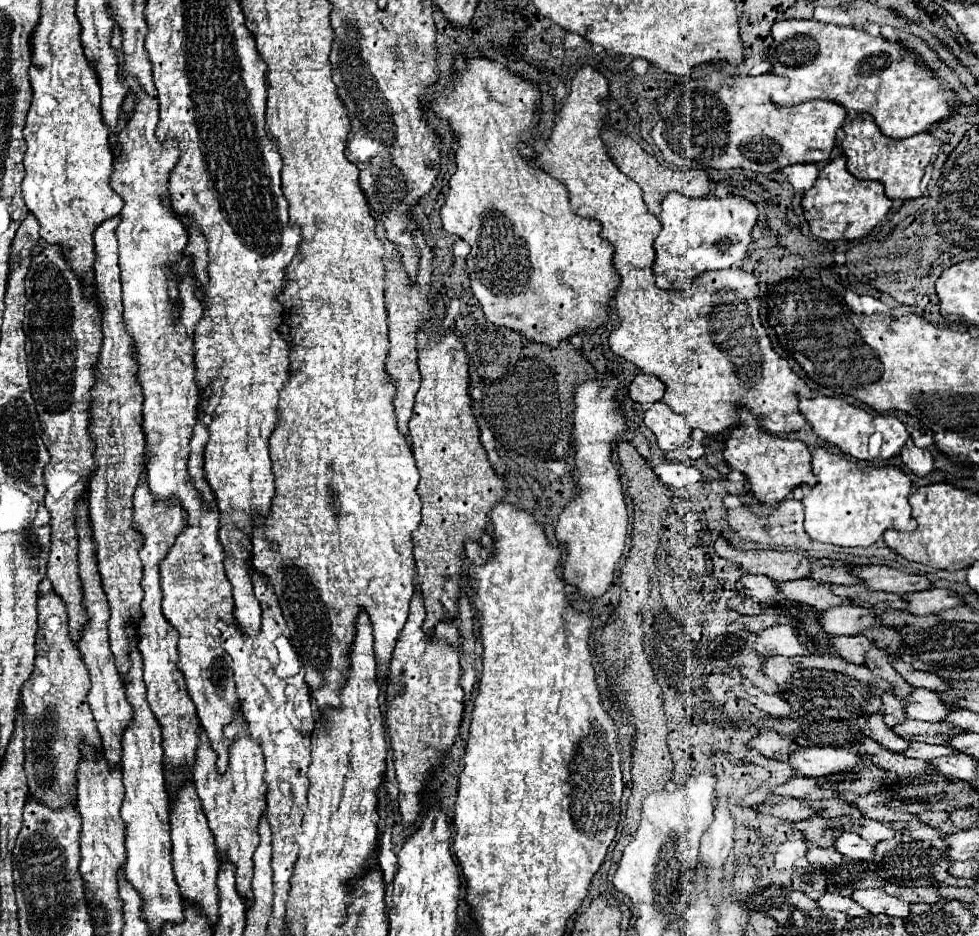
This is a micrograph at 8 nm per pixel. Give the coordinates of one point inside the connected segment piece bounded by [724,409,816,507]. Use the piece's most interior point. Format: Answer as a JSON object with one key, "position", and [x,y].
{"position":[774,466]}

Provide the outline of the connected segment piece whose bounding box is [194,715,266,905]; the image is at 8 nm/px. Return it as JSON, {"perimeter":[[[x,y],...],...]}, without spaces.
{"perimeter":[[[242,715],[224,727],[224,735],[232,739],[230,767],[224,775],[216,771],[216,753],[208,745],[204,729],[200,729],[200,747],[194,763],[194,785],[200,797],[208,827],[212,829],[216,849],[222,861],[230,861],[236,867],[236,889],[244,899],[244,905],[252,903],[252,855],[258,845],[258,821],[266,811],[266,783],[264,783],[264,757],[260,747],[252,741],[248,725]]]}

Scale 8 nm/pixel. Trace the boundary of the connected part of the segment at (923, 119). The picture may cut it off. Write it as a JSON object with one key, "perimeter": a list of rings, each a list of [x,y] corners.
{"perimeter":[[[786,19],[774,23],[770,35],[772,45],[766,51],[766,61],[772,65],[770,73],[790,79],[784,93],[774,97],[776,105],[792,107],[812,99],[828,99],[848,111],[870,113],[880,131],[892,139],[922,133],[962,107],[958,95],[946,89],[926,65],[918,65],[900,43],[872,37],[864,29]]]}

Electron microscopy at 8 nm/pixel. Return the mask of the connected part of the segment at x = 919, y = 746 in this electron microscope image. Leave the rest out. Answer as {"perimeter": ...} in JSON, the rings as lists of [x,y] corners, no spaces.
{"perimeter":[[[912,741],[908,745],[906,751],[902,751],[904,757],[912,757],[912,759],[922,759],[922,761],[930,761],[936,757],[944,757],[944,755],[952,755],[954,749],[946,747],[946,745],[928,745],[928,743],[920,743],[920,741]]]}

